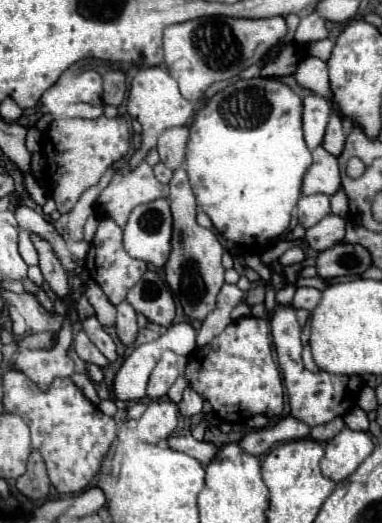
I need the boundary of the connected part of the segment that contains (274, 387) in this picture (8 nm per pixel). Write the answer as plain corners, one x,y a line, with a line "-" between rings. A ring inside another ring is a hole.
248,316
230,322
224,328
224,336
216,336
208,344
208,360
202,360
196,380
188,380
188,384
212,404
214,414
224,422
246,422
256,414
278,416
284,388
272,358
268,320

